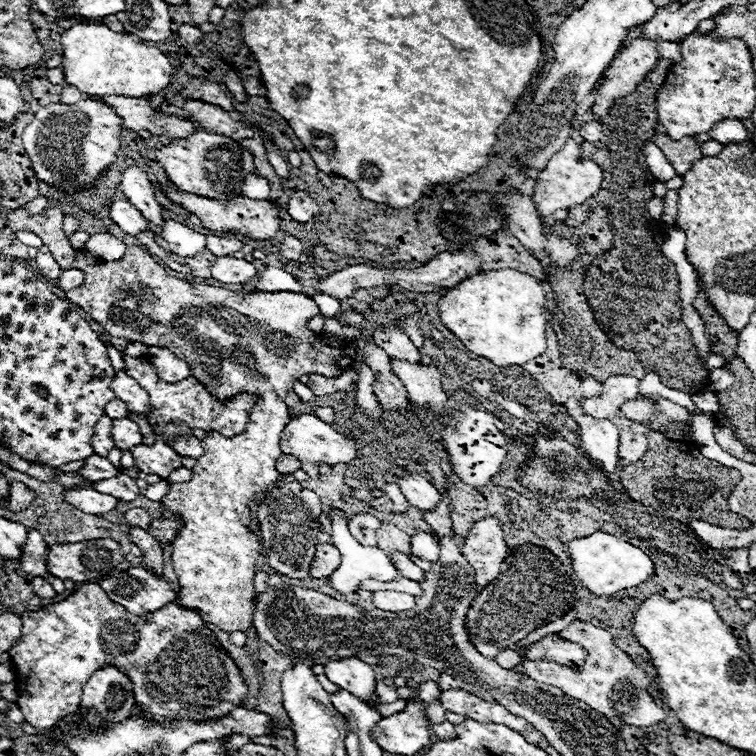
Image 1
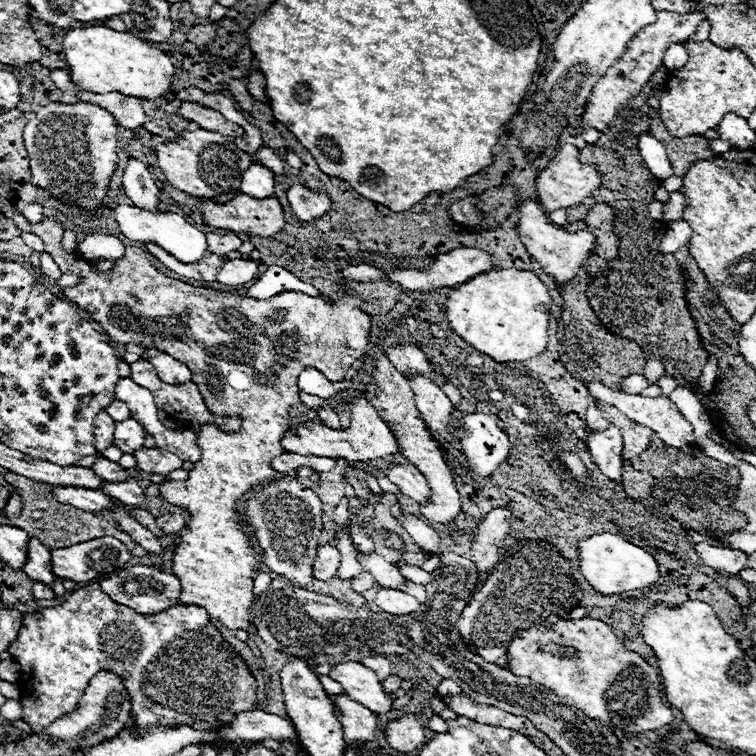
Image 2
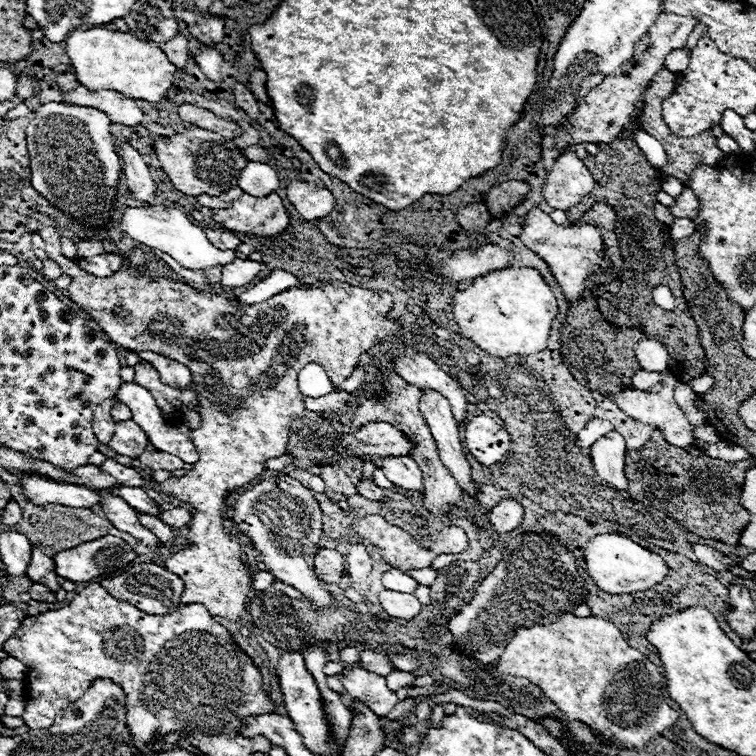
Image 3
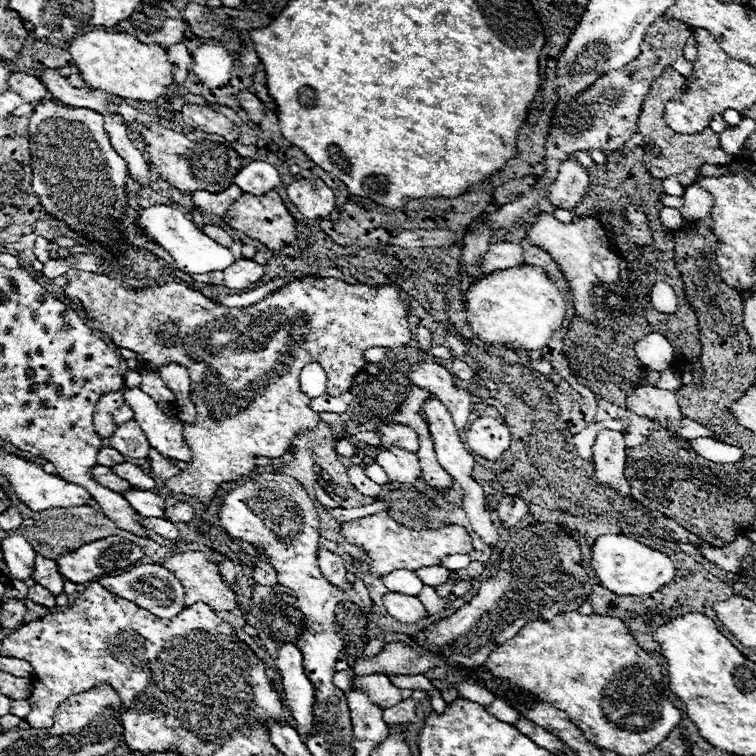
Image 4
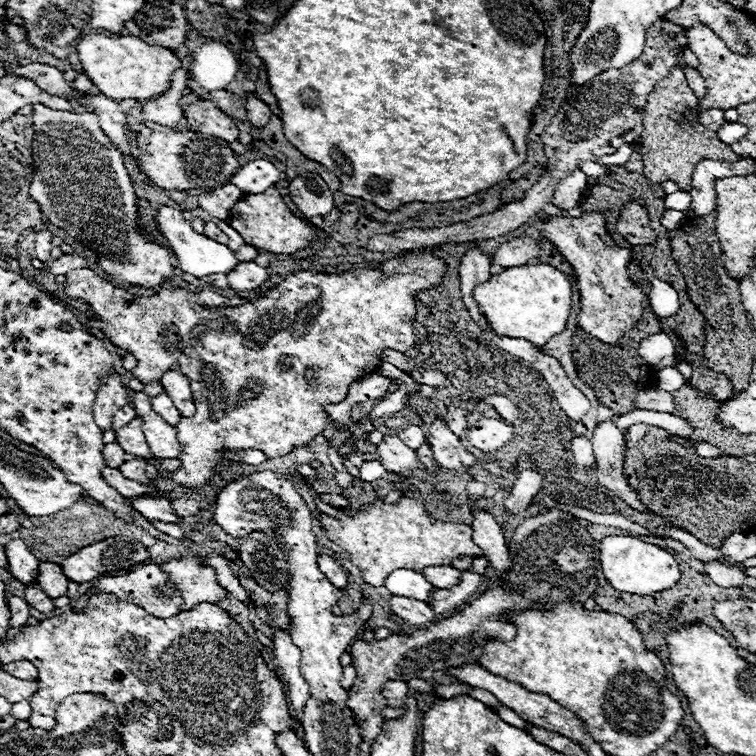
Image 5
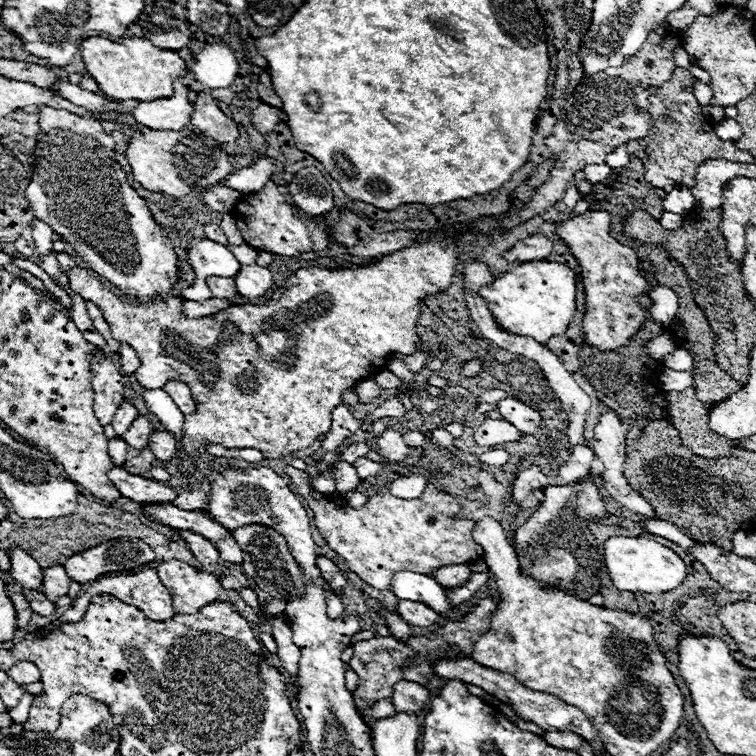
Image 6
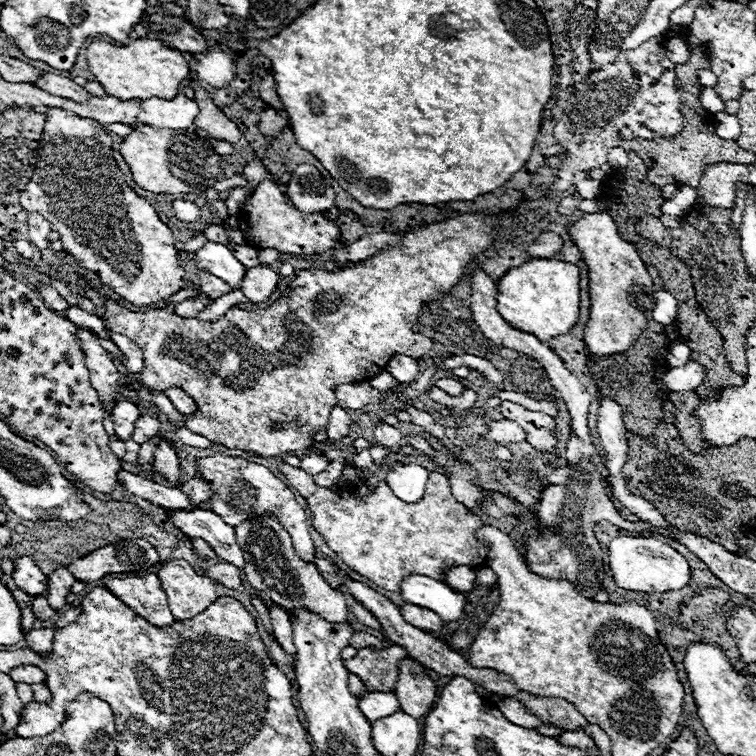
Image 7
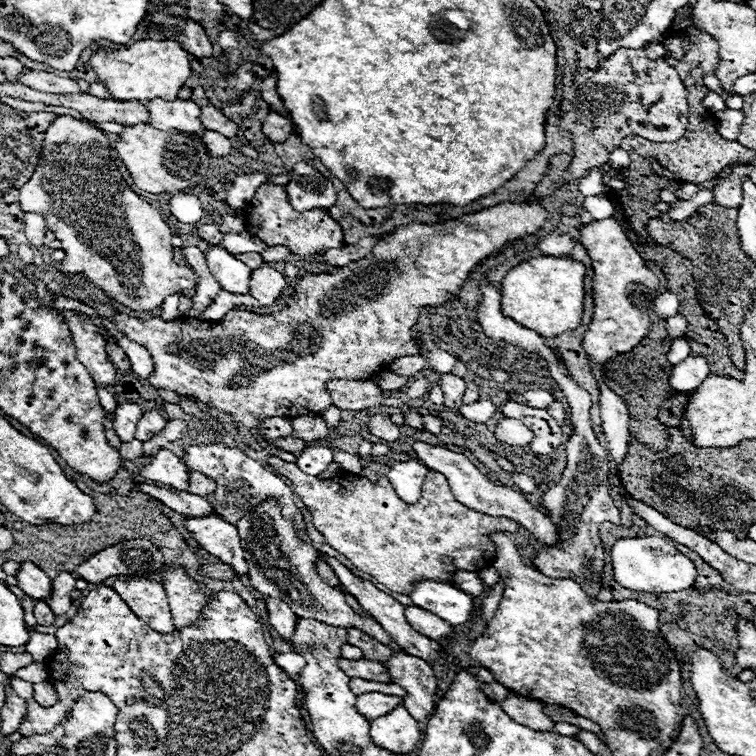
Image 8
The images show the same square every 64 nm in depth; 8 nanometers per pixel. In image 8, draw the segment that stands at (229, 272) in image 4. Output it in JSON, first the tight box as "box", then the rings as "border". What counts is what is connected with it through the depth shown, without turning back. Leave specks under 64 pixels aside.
{"box":[250,266,284,306],"border":[[[260,266],[250,274],[250,296],[254,296],[262,306],[272,306],[284,288],[284,274],[270,266]]]}

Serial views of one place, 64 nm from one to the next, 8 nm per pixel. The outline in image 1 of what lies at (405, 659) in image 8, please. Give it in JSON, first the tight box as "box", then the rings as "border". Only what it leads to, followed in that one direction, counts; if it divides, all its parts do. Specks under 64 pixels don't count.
{"box":[324,656,380,702],"border":[[[352,656],[346,660],[332,660],[324,668],[328,680],[338,688],[350,690],[350,694],[360,700],[372,698],[374,702],[380,702],[376,696],[376,674],[366,662]]]}

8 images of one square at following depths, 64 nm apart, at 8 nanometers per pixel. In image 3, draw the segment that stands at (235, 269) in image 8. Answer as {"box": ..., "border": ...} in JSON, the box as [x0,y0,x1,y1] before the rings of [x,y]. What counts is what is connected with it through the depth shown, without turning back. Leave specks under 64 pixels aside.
{"box":[122,206,236,270],"border":[[[144,206],[144,208],[124,208],[122,214],[122,230],[132,238],[138,240],[150,248],[158,248],[166,254],[170,254],[176,262],[180,262],[184,268],[192,270],[204,270],[210,266],[224,266],[236,260],[234,250],[218,250],[210,244],[204,230],[194,226],[188,216],[176,208],[162,208],[162,206]]]}

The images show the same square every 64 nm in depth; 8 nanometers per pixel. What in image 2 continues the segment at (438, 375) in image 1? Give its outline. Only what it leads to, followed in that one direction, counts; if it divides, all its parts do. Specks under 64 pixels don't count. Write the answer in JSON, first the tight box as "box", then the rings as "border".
{"box":[408,374,452,444],"border":[[[422,374],[408,378],[408,382],[410,382],[410,388],[414,390],[414,400],[422,414],[422,420],[428,424],[428,428],[442,444],[450,442],[450,434],[446,430],[450,410],[452,410],[450,398],[430,378]]]}

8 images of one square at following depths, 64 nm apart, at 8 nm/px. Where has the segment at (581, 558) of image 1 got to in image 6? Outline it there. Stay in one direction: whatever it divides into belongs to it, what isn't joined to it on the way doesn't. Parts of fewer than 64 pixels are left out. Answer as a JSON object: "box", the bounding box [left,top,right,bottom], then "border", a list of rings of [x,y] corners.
{"box":[604,536,686,594],"border":[[[612,536],[604,542],[604,562],[618,590],[658,594],[674,590],[686,578],[684,562],[666,546],[640,536]]]}

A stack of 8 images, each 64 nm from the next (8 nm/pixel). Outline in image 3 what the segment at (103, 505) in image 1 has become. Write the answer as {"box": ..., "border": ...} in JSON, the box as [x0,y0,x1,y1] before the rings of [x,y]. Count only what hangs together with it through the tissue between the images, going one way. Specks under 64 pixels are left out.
{"box":[22,474,100,508],"border":[[[22,474],[22,484],[26,496],[36,504],[60,504],[74,508],[92,508],[100,504],[100,496],[88,488],[76,484],[54,482],[38,474]]]}

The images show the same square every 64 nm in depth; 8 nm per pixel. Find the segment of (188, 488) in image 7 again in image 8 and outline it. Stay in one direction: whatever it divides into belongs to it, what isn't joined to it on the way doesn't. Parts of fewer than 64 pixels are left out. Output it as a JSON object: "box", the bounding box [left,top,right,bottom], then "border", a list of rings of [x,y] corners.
{"box":[188,472,216,496],"border":[[[190,472],[190,490],[188,490],[188,492],[196,494],[196,496],[208,496],[208,494],[212,494],[214,490],[216,490],[214,480],[206,478],[204,474]]]}

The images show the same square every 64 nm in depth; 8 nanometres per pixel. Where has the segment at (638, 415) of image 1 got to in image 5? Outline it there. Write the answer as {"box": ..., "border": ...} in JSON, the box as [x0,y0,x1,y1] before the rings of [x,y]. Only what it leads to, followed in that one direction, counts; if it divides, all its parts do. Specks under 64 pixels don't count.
{"box":[634,388,676,414],"border":[[[660,388],[640,390],[634,400],[636,400],[638,410],[656,410],[656,412],[666,412],[666,414],[674,414],[676,410],[674,396],[666,394],[666,390],[660,390]]]}

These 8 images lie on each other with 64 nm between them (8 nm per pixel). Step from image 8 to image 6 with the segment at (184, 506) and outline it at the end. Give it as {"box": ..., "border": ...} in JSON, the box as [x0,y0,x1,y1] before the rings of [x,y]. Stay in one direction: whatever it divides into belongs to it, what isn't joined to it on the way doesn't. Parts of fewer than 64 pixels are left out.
{"box":[110,468,176,502],"border":[[[114,468],[110,470],[110,480],[114,482],[116,490],[134,500],[134,502],[174,502],[176,500],[176,492],[172,488],[166,488],[162,484],[158,484],[156,480],[148,480],[142,476],[132,476],[122,468]]]}

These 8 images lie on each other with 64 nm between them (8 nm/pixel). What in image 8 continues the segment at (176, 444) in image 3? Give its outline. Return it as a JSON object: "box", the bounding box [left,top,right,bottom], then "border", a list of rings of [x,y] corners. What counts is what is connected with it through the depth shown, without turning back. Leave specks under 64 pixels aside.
{"box":[140,450,190,492],"border":[[[160,450],[154,454],[152,462],[140,470],[140,476],[150,478],[154,482],[162,482],[174,486],[176,490],[188,492],[188,478],[190,472],[180,462],[180,458],[170,450]]]}

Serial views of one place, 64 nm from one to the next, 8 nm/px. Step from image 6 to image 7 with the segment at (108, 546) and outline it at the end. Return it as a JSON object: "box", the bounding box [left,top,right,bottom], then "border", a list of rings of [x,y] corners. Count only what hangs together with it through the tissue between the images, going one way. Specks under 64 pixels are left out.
{"box":[68,538,160,582],"border":[[[138,538],[138,540],[120,540],[108,546],[102,546],[90,552],[84,558],[70,562],[68,570],[80,582],[96,582],[106,574],[120,572],[140,572],[160,562],[156,548]]]}

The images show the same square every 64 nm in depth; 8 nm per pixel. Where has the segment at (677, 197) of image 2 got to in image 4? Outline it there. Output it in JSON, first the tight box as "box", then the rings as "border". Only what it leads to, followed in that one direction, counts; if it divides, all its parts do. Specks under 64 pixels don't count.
{"box":[680,184,710,220],"border":[[[692,184],[684,190],[684,206],[680,208],[680,214],[686,218],[686,220],[698,220],[698,218],[704,218],[710,210],[710,194]]]}

